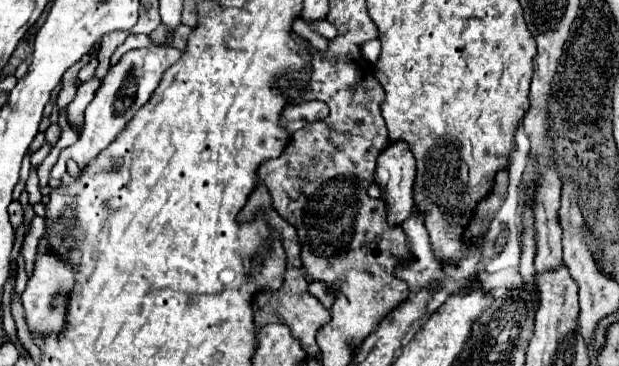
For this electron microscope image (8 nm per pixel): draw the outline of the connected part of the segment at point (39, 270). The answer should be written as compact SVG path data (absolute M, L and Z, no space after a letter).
M42 236L34 260L34 272L28 278L26 290L22 292L26 324L42 324L42 336L62 332L62 328L66 326L66 304L70 300L74 280L76 270L72 268L72 264L66 264L66 260L62 260L62 256L54 256L54 252L46 252L46 236Z

